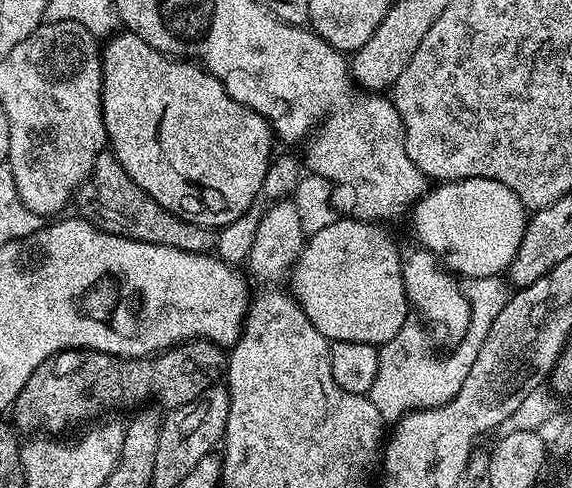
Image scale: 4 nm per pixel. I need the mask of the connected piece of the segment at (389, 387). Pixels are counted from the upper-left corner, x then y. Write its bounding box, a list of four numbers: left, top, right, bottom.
[368,317,488,421]

